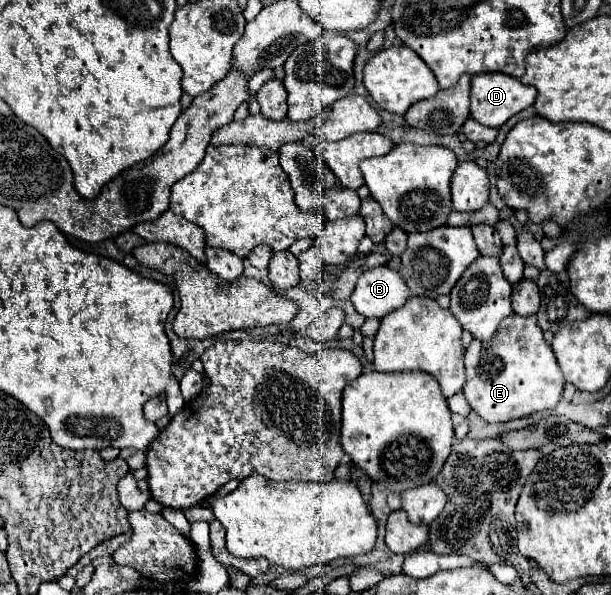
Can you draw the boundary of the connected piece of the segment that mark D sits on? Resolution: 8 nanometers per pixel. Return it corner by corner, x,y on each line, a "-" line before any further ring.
480,73
472,77
472,89
470,89
470,115
486,125
486,127
494,127
498,129
500,125
504,125
512,115
520,113
522,109
530,107
536,99
536,89
530,85
520,83
514,77
508,77
506,73

